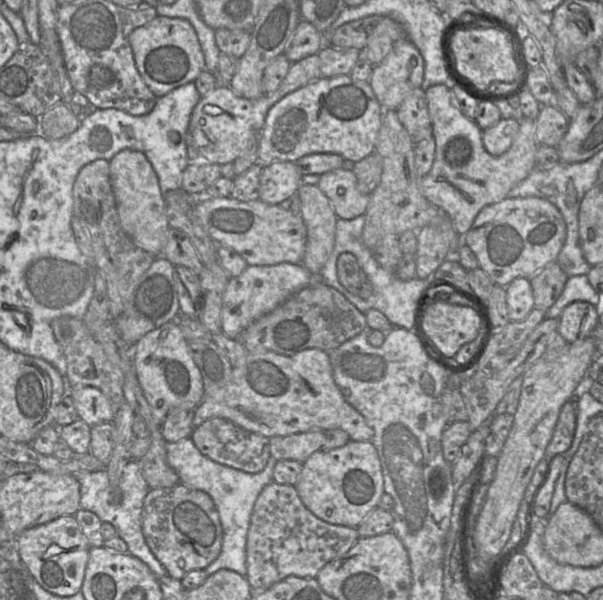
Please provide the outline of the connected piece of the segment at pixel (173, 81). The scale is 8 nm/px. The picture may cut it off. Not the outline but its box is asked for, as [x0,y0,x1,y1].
[129,16,205,98]

